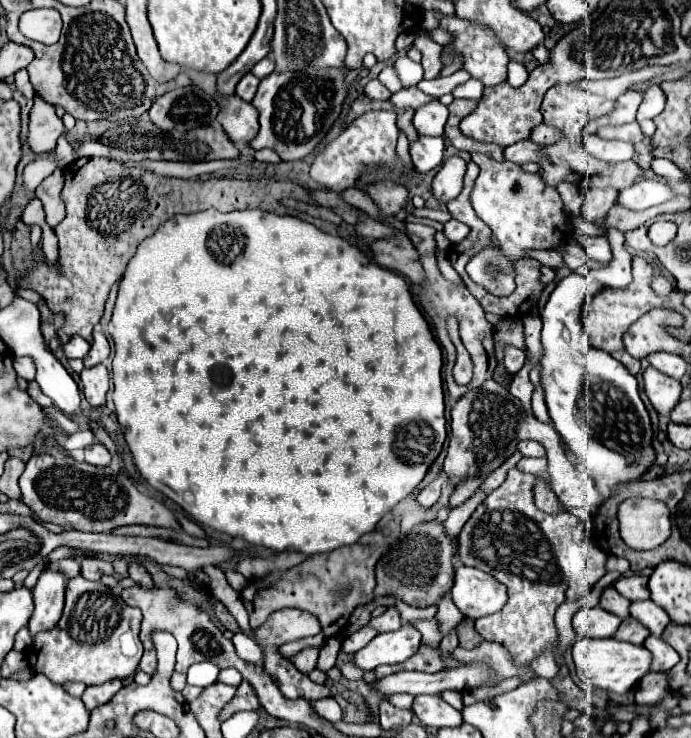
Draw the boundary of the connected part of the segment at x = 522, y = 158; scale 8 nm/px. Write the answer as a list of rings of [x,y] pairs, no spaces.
[[[522,140],[522,142],[516,142],[516,144],[512,144],[512,146],[506,146],[504,154],[506,154],[506,160],[516,162],[516,164],[540,162],[540,160],[544,160],[542,146],[536,144],[536,142],[532,142],[532,140]]]

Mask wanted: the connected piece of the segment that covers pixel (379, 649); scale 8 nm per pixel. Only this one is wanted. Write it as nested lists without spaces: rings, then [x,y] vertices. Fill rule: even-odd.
[[[402,626],[396,632],[378,634],[370,640],[362,650],[358,650],[352,658],[354,666],[360,670],[374,670],[382,664],[400,664],[416,654],[420,646],[420,632],[416,628]]]

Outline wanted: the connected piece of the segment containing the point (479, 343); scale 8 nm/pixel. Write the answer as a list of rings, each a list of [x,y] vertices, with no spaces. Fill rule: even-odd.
[[[424,266],[424,270],[426,270],[426,284],[420,288],[420,294],[418,294],[418,298],[420,298],[420,304],[422,304],[422,308],[426,310],[426,314],[430,316],[430,320],[432,320],[432,324],[434,324],[434,330],[436,330],[436,338],[438,338],[438,342],[440,342],[440,346],[442,346],[442,352],[444,352],[444,358],[446,358],[446,386],[448,386],[448,392],[450,392],[450,402],[454,404],[458,398],[462,398],[466,392],[470,392],[470,390],[474,390],[474,388],[480,388],[486,380],[490,380],[492,376],[494,376],[494,370],[496,370],[496,358],[488,358],[488,344],[486,344],[486,338],[492,338],[492,334],[494,334],[494,326],[484,318],[484,310],[482,310],[482,306],[478,304],[478,300],[470,294],[470,290],[464,286],[464,284],[454,284],[454,282],[448,282],[442,274],[440,274],[440,270],[438,270],[438,266]],[[448,316],[456,316],[458,320],[460,320],[460,338],[462,338],[462,342],[464,342],[464,346],[466,346],[466,350],[470,352],[470,356],[472,356],[472,362],[474,362],[474,378],[472,378],[472,382],[468,384],[468,386],[458,386],[456,382],[454,382],[454,378],[452,378],[452,366],[454,366],[454,362],[456,362],[456,358],[454,358],[454,354],[456,354],[456,350],[454,350],[454,344],[450,342],[450,338],[448,338],[448,330],[446,330],[446,318]]]

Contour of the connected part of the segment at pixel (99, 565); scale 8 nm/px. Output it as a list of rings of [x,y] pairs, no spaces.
[[[86,560],[80,566],[82,566],[82,576],[86,580],[100,580],[100,576],[104,574],[114,574],[112,564],[104,560]]]

